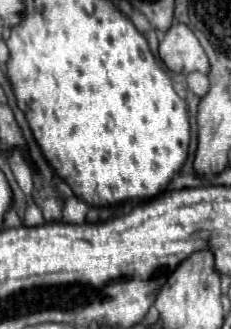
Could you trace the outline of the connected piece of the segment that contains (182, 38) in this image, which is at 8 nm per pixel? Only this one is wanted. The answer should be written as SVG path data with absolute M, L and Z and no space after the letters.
M173 24L159 44L159 56L165 66L179 74L209 72L209 60L197 36L185 24Z

